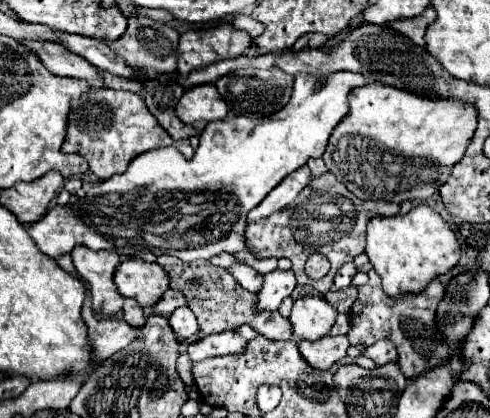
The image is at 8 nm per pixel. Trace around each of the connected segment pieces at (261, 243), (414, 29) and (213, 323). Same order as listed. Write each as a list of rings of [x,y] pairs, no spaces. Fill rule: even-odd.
[[[326,172],[318,178],[312,178],[310,186],[306,186],[296,196],[296,200],[290,206],[286,206],[282,212],[274,212],[268,218],[250,222],[244,230],[244,240],[246,240],[246,248],[258,258],[290,258],[294,264],[292,272],[298,284],[312,288],[314,292],[318,292],[318,296],[324,296],[324,292],[332,284],[336,270],[342,264],[352,262],[358,254],[364,252],[366,224],[378,216],[396,216],[398,210],[400,206],[392,202],[358,200],[352,192],[346,190],[344,184],[336,182],[336,178],[330,172]],[[314,252],[324,254],[332,264],[330,276],[324,276],[318,282],[308,280],[304,274],[304,262]]]
[[[428,6],[418,18],[404,18],[404,20],[394,20],[390,22],[390,26],[396,32],[402,32],[404,36],[408,36],[414,44],[418,46],[426,46],[424,42],[424,32],[426,28],[436,20],[436,10],[432,6]]]
[[[158,256],[156,262],[168,272],[170,288],[182,292],[188,298],[188,308],[194,312],[204,334],[226,332],[234,330],[236,326],[248,324],[268,340],[292,340],[288,318],[280,316],[280,312],[254,312],[256,294],[240,288],[238,282],[234,282],[234,278],[224,268],[212,266],[208,260],[196,260],[186,264],[174,256]]]

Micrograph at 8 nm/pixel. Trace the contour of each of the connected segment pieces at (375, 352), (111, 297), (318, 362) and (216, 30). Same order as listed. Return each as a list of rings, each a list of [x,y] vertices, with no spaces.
[[[380,340],[380,342],[374,342],[372,346],[364,348],[362,352],[364,356],[372,358],[378,366],[384,366],[386,362],[396,362],[398,360],[398,354],[396,354],[396,348],[390,340]]]
[[[74,246],[72,260],[80,276],[92,286],[94,312],[100,316],[116,316],[124,302],[114,284],[114,270],[120,264],[120,256],[116,252]]]
[[[324,336],[322,340],[316,340],[314,344],[298,342],[298,348],[302,356],[306,358],[306,362],[318,370],[328,370],[334,362],[344,358],[348,346],[350,344],[346,336]]]
[[[232,24],[188,30],[180,36],[178,44],[178,72],[186,76],[194,68],[238,58],[250,46],[252,38],[244,30],[236,30]]]

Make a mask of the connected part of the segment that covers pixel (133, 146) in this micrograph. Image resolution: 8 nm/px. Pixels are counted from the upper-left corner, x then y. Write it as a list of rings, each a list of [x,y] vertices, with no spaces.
[[[90,90],[80,96],[78,102],[72,102],[72,112],[66,128],[66,140],[61,151],[66,154],[79,154],[88,160],[90,172],[100,180],[108,180],[116,174],[126,172],[130,160],[138,154],[148,152],[160,146],[176,146],[164,128],[154,120],[144,100],[138,94],[122,90]]]

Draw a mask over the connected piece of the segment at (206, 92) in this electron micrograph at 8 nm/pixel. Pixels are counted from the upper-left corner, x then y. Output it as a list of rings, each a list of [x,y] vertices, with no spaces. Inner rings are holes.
[[[198,84],[186,90],[176,104],[176,114],[184,124],[196,120],[222,120],[226,118],[228,106],[214,84]]]

